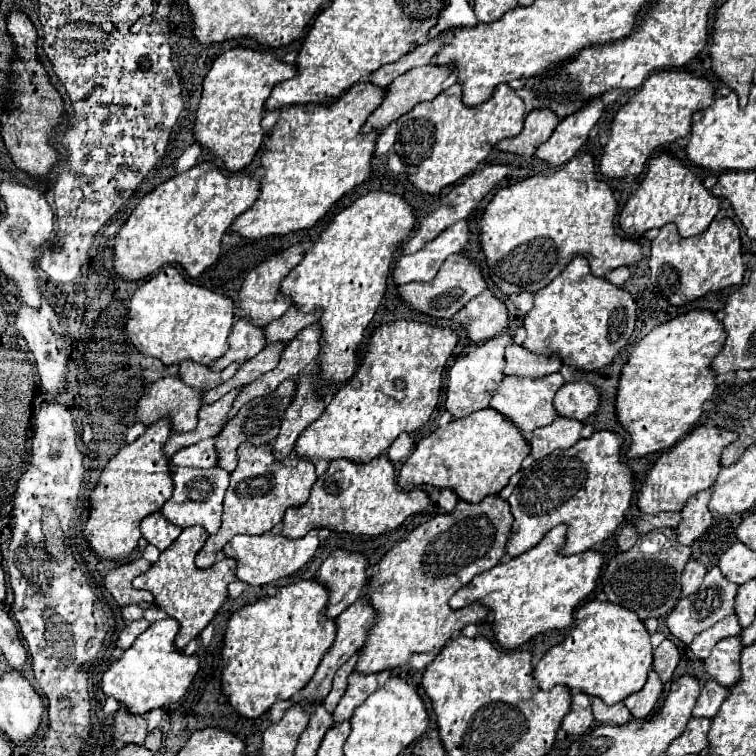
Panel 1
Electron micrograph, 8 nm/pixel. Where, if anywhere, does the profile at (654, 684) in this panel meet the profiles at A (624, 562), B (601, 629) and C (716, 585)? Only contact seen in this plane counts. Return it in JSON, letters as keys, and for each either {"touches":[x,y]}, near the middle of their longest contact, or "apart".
{"A":"apart","B":{"touches":[641,688]},"C":"apart"}

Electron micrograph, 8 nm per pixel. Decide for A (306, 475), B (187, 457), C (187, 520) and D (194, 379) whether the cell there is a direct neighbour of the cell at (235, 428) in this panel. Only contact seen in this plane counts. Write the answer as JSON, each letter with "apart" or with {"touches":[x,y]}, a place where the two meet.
{"A":{"touches":[239,447]},"B":{"touches":[215,451]},"C":{"touches":[223,469]},"D":"apart"}

